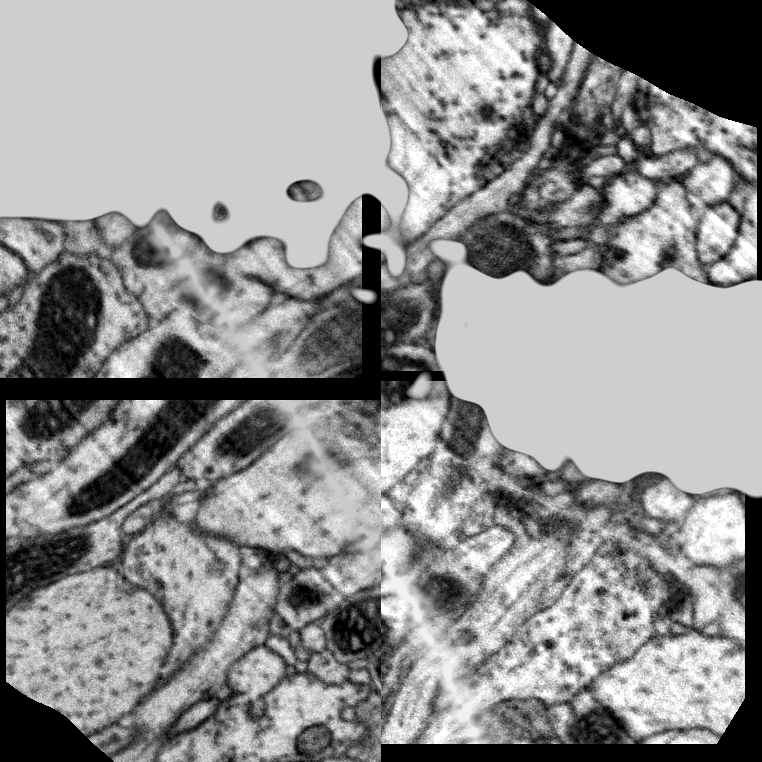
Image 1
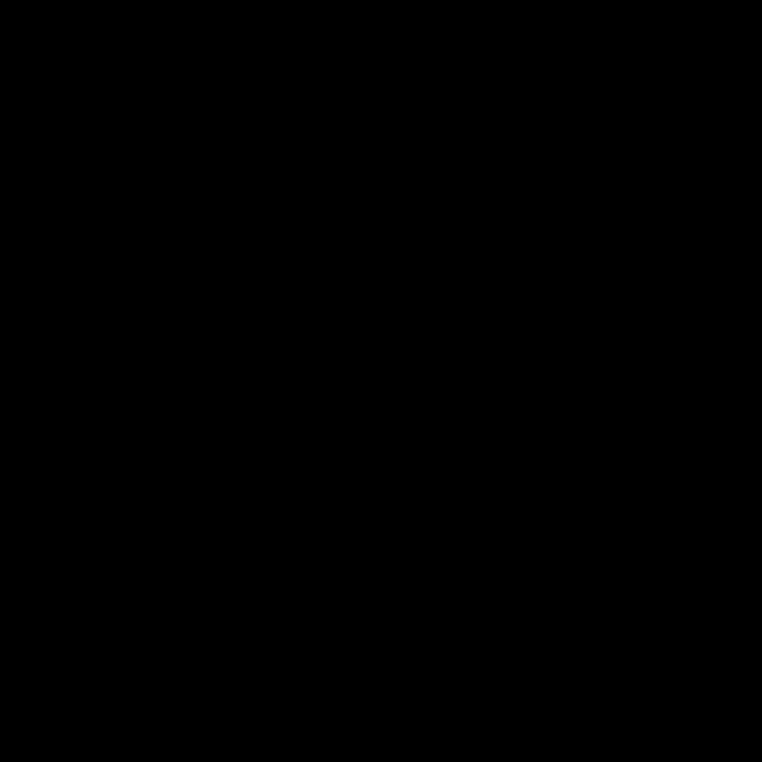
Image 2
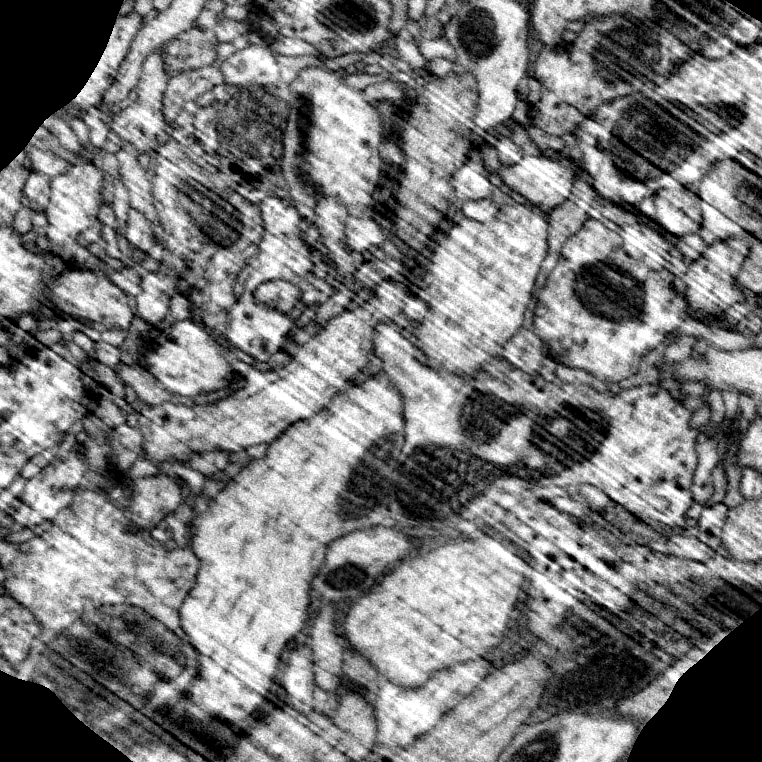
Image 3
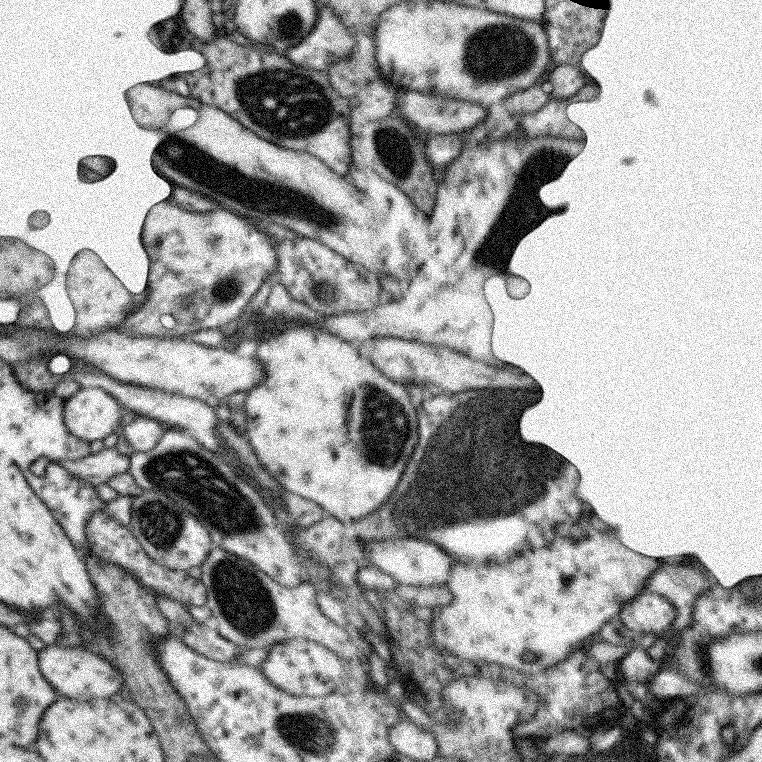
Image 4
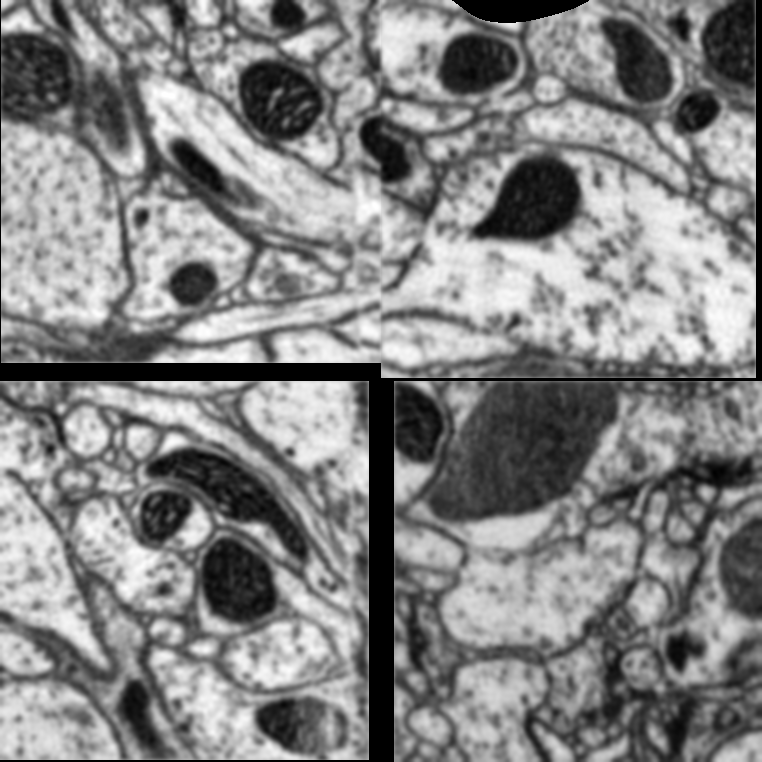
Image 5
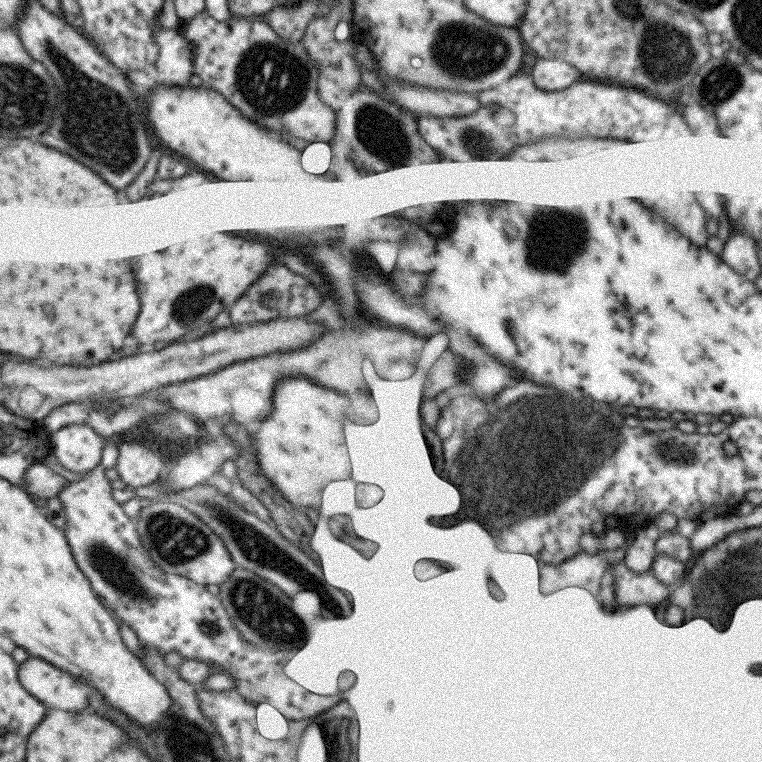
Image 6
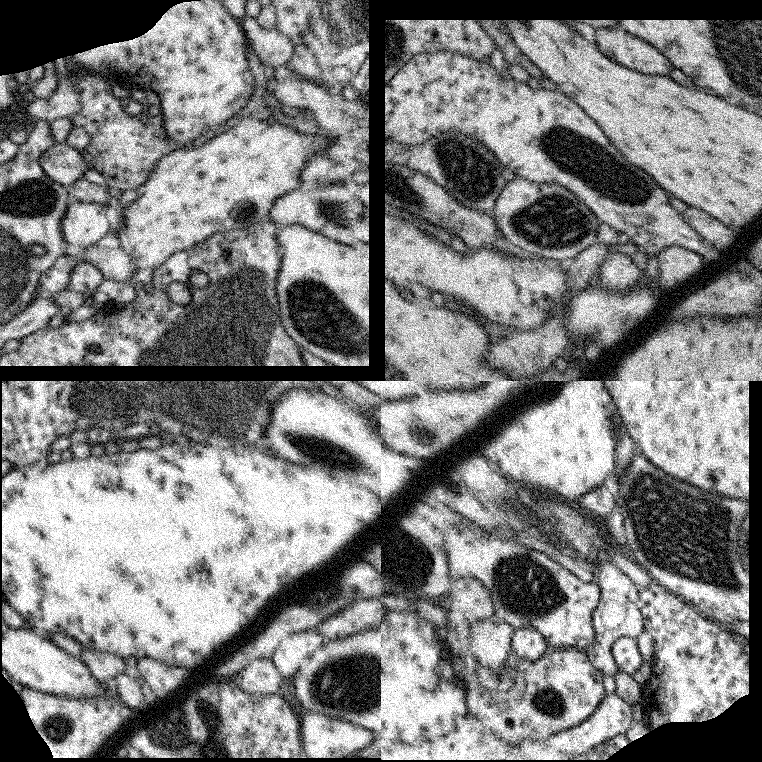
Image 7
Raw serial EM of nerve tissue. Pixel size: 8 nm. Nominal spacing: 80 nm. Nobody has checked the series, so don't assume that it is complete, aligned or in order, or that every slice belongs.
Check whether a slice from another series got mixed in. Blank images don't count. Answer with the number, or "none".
3

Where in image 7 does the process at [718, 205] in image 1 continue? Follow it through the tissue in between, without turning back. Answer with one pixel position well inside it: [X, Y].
[83, 223]

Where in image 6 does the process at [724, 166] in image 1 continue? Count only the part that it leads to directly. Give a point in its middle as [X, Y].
[645, 591]

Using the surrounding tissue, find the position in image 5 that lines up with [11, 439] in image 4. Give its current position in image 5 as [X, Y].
[14, 452]

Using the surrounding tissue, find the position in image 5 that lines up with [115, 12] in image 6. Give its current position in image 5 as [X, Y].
[128, 1]

